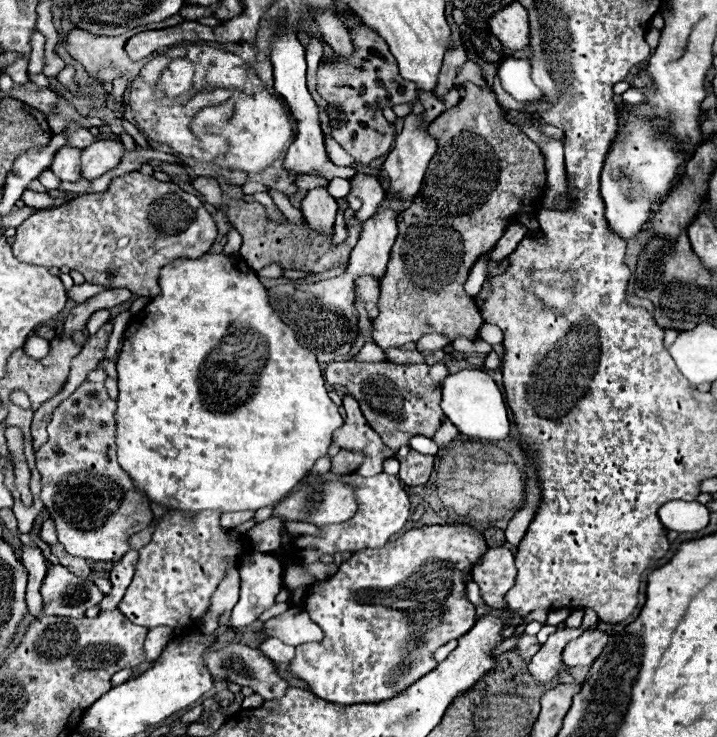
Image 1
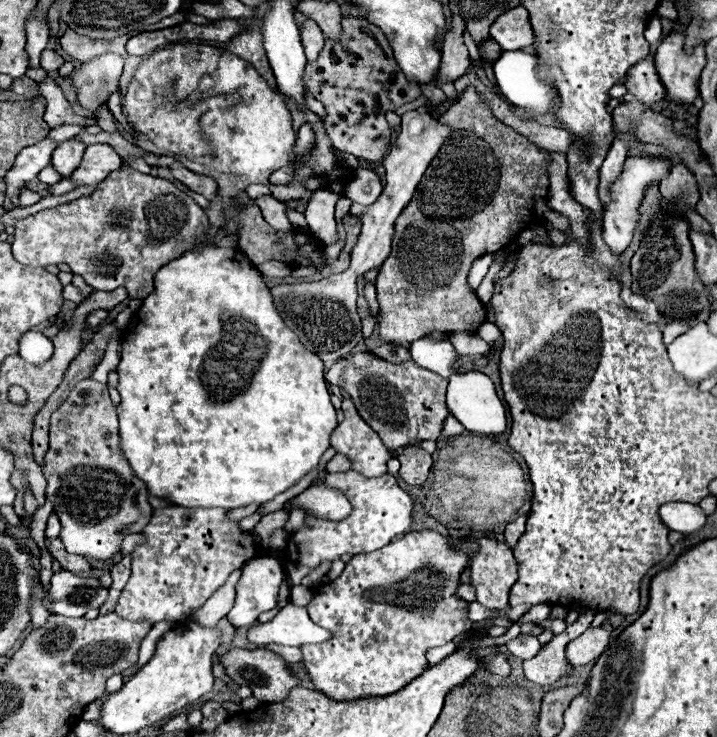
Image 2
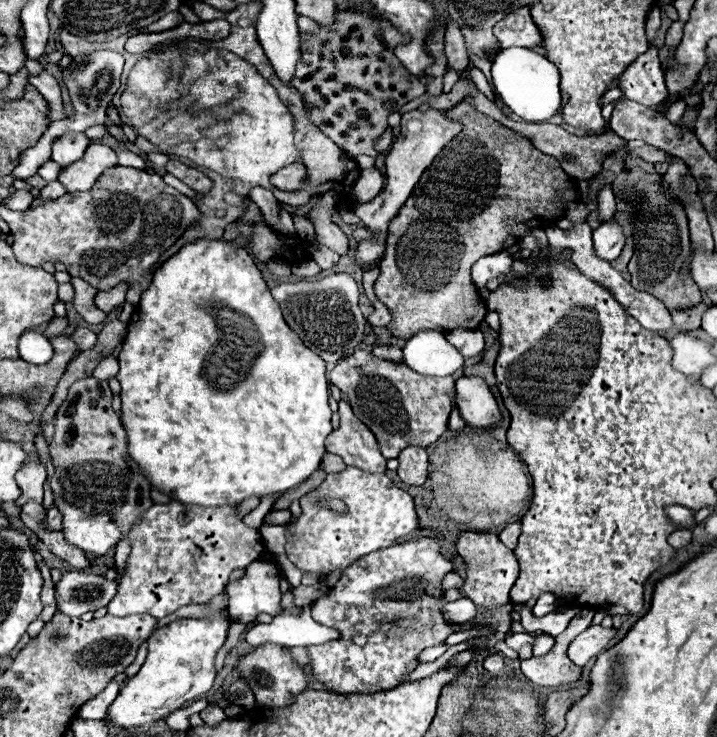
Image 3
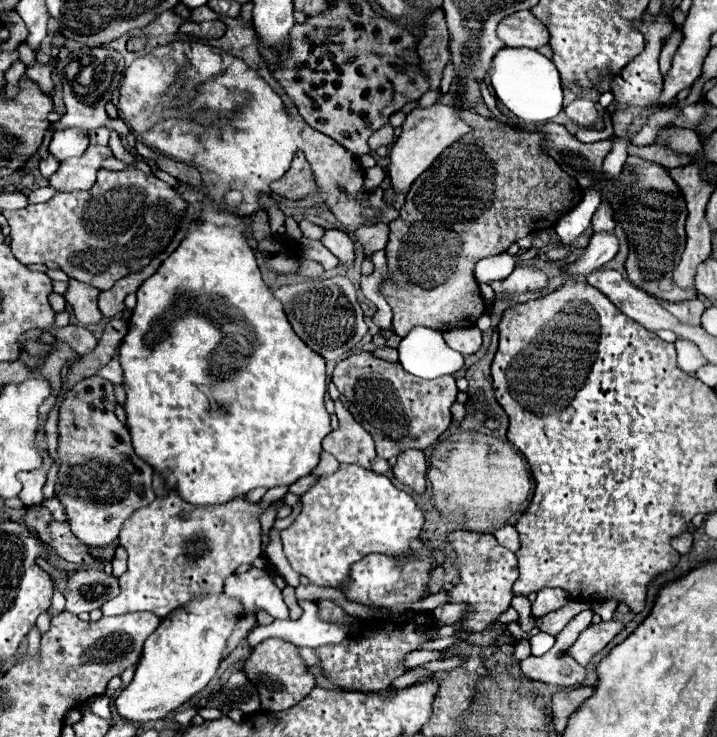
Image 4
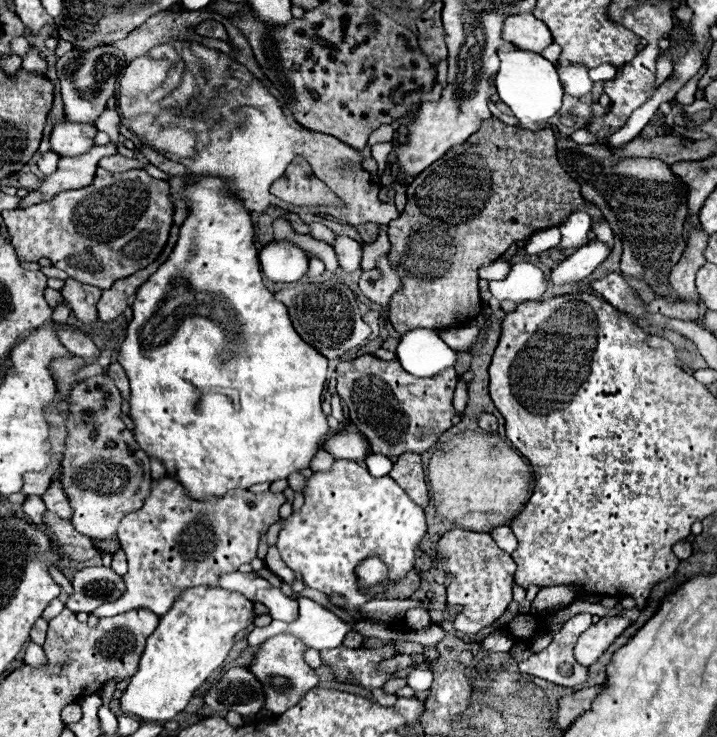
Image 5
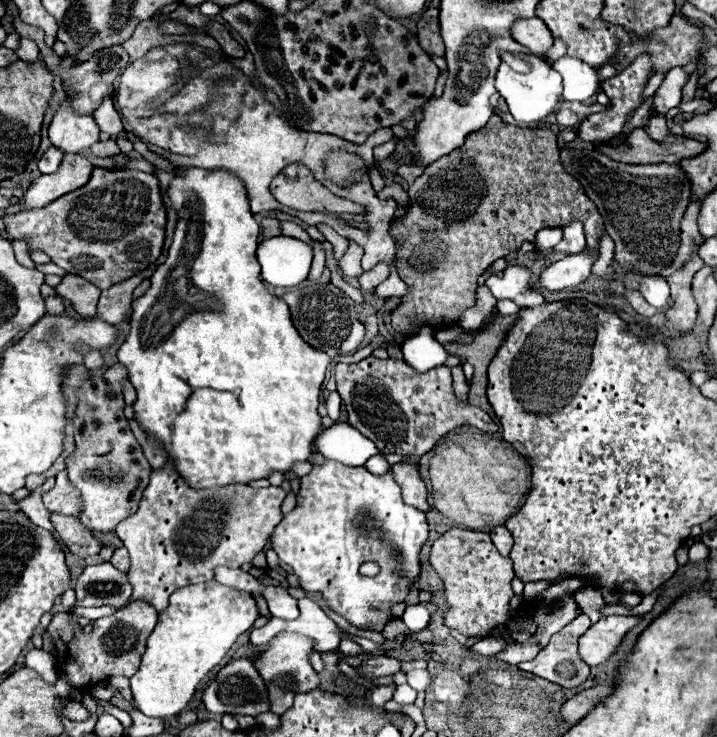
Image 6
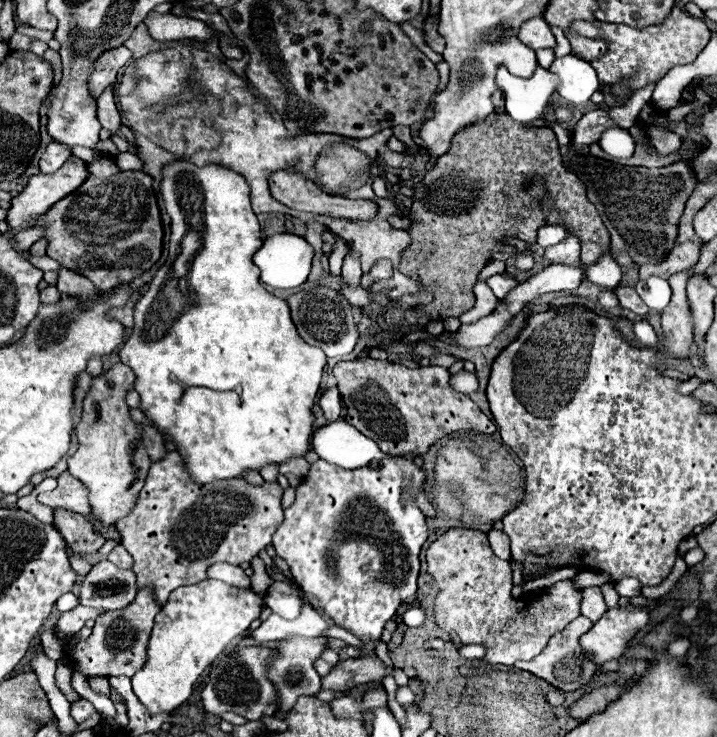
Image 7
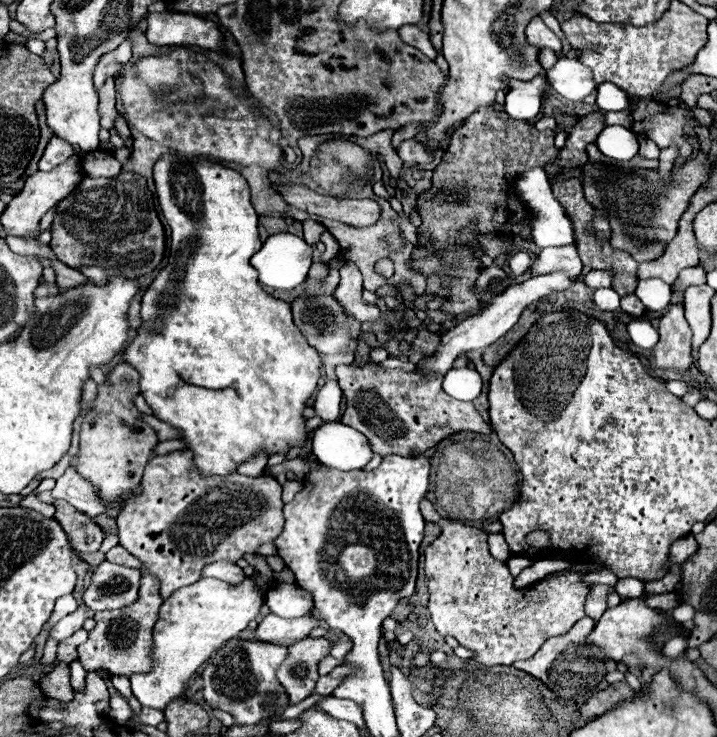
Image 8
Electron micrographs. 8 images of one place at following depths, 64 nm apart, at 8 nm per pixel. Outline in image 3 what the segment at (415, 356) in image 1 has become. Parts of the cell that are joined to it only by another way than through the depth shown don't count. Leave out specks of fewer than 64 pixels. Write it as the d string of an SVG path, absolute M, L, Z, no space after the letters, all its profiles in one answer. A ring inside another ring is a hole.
M376 346L372 348L372 354L382 358L382 360L390 360L390 362L402 362L402 348L398 346Z

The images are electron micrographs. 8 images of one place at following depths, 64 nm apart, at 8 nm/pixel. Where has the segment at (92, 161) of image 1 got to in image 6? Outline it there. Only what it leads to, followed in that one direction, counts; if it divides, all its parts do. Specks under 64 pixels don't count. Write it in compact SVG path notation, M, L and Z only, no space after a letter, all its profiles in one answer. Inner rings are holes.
M106 140L106 142L96 142L92 148L92 156L94 158L100 158L100 156L114 156L114 154L120 154L120 148L116 146L114 140ZM66 154L60 168L54 174L42 174L38 180L34 180L30 190L24 192L24 196L20 198L20 202L24 202L24 210L42 208L60 198L62 194L86 186L92 176L92 170L94 164L90 162L90 158Z

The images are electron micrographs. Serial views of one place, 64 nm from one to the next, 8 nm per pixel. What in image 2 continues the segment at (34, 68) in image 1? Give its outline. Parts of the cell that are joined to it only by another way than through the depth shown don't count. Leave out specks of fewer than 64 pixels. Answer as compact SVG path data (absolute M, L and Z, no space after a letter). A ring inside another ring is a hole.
M34 8L34 12L28 18L26 34L28 34L26 50L30 54L30 68L38 68L40 66L40 54L46 48L46 42L48 42L48 28L44 24L42 14L36 8Z

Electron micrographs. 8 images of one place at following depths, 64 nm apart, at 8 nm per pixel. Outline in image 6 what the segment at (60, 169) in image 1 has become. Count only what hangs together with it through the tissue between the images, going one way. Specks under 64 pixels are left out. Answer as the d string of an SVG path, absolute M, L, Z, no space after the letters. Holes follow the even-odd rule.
M64 100L58 112L54 114L48 136L52 146L60 148L62 152L78 154L98 142L98 132L100 130L92 116L74 114L74 110L70 110L68 100Z

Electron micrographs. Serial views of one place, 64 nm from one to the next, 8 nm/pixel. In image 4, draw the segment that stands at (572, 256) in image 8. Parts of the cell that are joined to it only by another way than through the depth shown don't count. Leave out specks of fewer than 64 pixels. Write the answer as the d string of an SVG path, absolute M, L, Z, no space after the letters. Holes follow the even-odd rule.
M588 188L584 192L582 202L566 216L562 216L554 230L558 232L558 236L562 238L564 244L570 244L574 238L582 236L588 228L590 228L590 220L594 216L594 212L600 206L600 190L598 188Z

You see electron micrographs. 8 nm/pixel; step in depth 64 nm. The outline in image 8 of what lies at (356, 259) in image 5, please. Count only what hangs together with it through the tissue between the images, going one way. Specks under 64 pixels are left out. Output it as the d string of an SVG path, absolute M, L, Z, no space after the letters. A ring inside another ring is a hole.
M346 262L340 268L340 284L334 292L338 302L342 302L342 308L354 316L360 322L372 322L380 318L380 310L374 304L366 304L362 300L362 274L354 262Z

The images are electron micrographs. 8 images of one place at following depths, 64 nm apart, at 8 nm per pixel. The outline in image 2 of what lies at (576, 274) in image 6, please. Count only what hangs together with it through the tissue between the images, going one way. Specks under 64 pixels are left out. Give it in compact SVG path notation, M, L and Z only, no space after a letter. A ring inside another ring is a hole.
M634 154L634 156L628 156L624 160L620 176L608 188L610 190L610 202L604 210L604 226L602 226L604 228L602 238L614 252L624 252L626 246L632 242L632 234L640 222L640 204L644 200L644 190L650 184L658 186L670 174L672 166L674 166L674 162L664 154L660 154L660 156Z

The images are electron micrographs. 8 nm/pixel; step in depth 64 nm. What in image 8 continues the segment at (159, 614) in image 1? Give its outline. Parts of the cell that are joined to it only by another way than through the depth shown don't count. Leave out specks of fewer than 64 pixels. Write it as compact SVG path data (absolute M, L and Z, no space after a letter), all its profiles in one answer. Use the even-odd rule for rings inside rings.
M178 450L164 456L156 456L146 466L142 478L142 494L132 498L116 518L120 546L142 562L142 572L158 578L160 596L162 600L166 600L174 590L198 582L206 564L218 560L238 562L244 558L244 554L256 554L262 544L272 542L284 526L284 504L280 496L282 486L276 482L276 478L270 476L248 478L234 472L230 476L202 478L192 462L190 450ZM80 606L76 612L64 616L64 618L50 630L50 636L56 638L56 640L66 640L66 638L70 638L76 630L82 628L82 624L84 624L84 620L88 618L88 614L90 614L88 608L82 608L82 606Z

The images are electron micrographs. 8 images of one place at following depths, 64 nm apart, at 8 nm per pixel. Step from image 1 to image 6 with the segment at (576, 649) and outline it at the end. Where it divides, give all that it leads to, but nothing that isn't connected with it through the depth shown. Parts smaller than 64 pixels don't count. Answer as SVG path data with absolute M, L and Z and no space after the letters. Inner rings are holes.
M602 616L596 624L588 628L578 640L578 656L588 666L598 666L622 642L624 634L630 632L640 622L640 616Z

